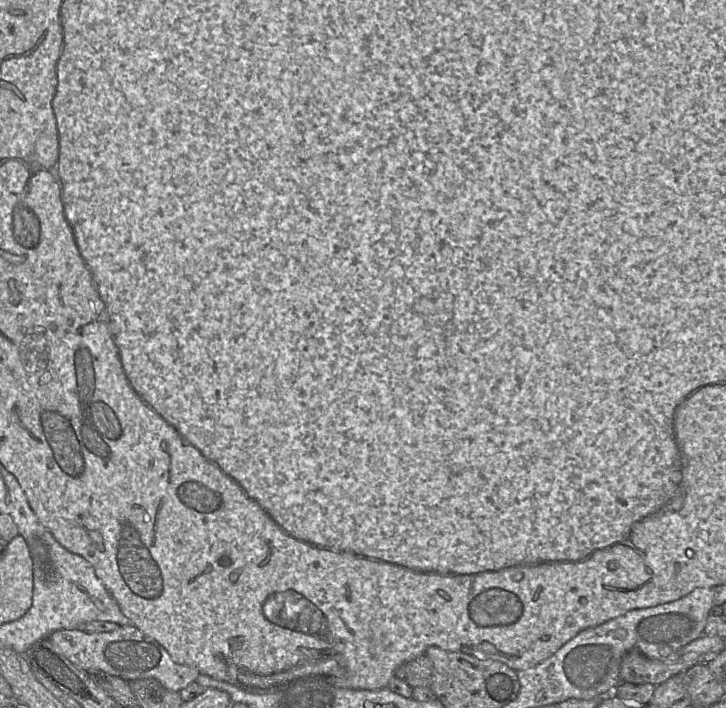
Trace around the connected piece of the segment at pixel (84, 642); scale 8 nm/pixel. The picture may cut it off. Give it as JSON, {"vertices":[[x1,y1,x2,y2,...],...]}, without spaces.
{"vertices":[[120,626,111,632,84,632,78,629,58,630,48,636,52,647,85,671,102,671,127,682,154,679,166,689,179,692,196,682,197,668,173,661,167,650,135,626]]}

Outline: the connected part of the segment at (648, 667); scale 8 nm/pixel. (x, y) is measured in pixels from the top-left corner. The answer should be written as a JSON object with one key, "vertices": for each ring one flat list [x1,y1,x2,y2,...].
{"vertices":[[630,651,621,661,620,683,658,686,673,676,684,674,689,668,706,659,708,658,690,652,659,660,648,658,638,651]]}

